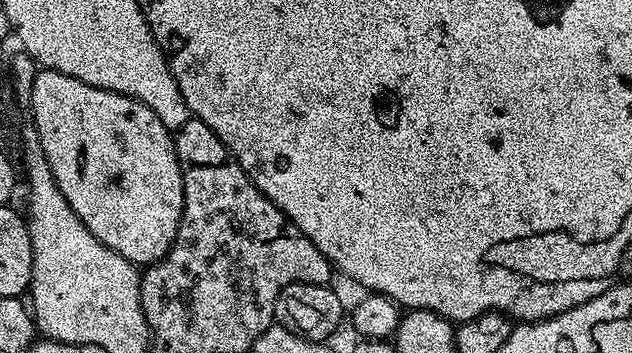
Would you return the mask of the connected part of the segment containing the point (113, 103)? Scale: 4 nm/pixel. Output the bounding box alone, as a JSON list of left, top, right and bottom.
[30,69,184,268]

